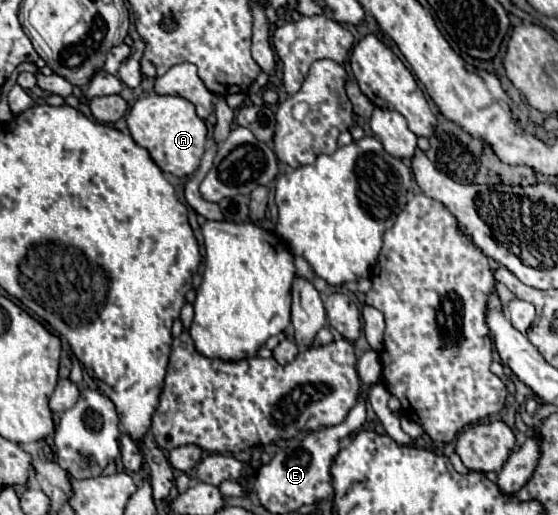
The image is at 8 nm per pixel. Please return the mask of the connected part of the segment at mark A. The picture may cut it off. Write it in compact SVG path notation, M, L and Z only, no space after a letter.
M150 93L132 105L126 115L126 123L132 139L140 147L148 149L162 171L168 171L176 177L188 177L198 169L200 157L206 149L206 125L196 115L194 105L184 97Z

